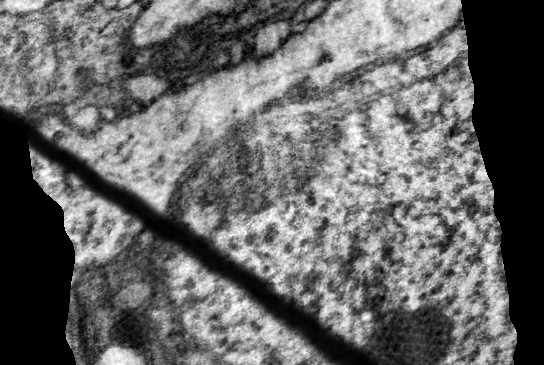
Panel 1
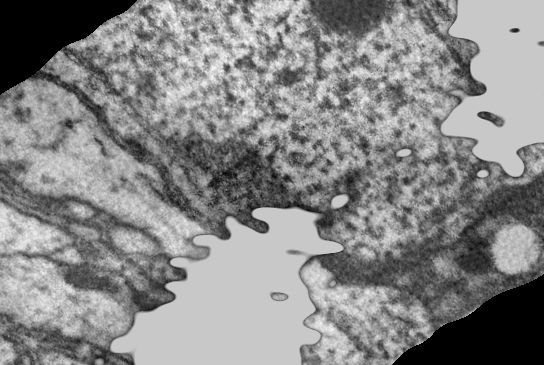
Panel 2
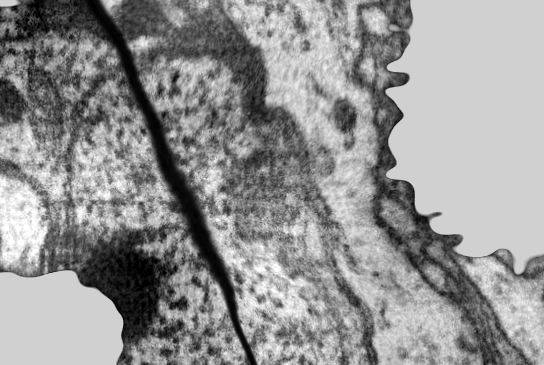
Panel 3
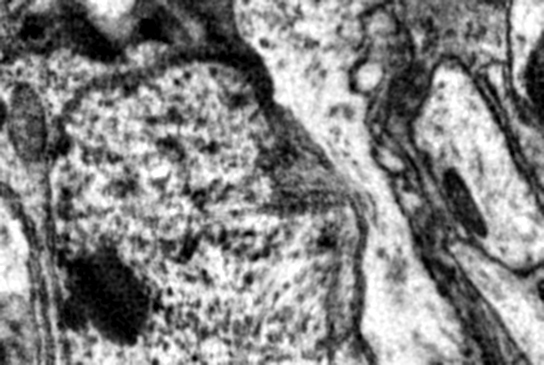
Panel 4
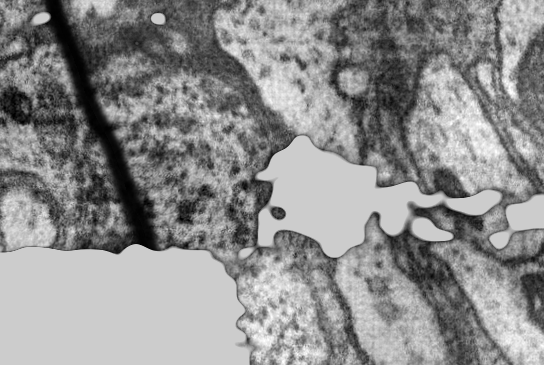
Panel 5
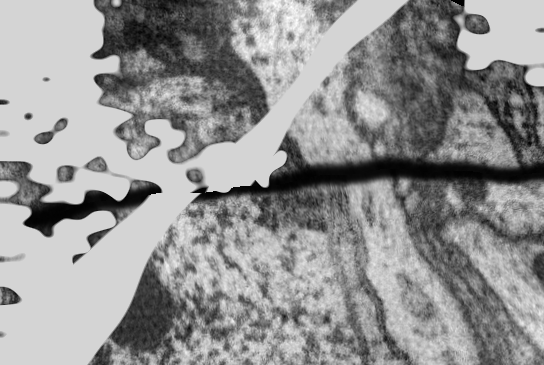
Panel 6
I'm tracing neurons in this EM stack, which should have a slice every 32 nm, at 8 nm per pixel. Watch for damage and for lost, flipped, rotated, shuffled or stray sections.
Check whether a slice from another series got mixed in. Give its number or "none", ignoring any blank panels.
none

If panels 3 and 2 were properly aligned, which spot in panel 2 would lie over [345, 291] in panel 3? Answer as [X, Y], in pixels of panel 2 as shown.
[141, 147]

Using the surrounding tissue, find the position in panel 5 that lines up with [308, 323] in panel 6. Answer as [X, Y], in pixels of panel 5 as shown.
[275, 325]

